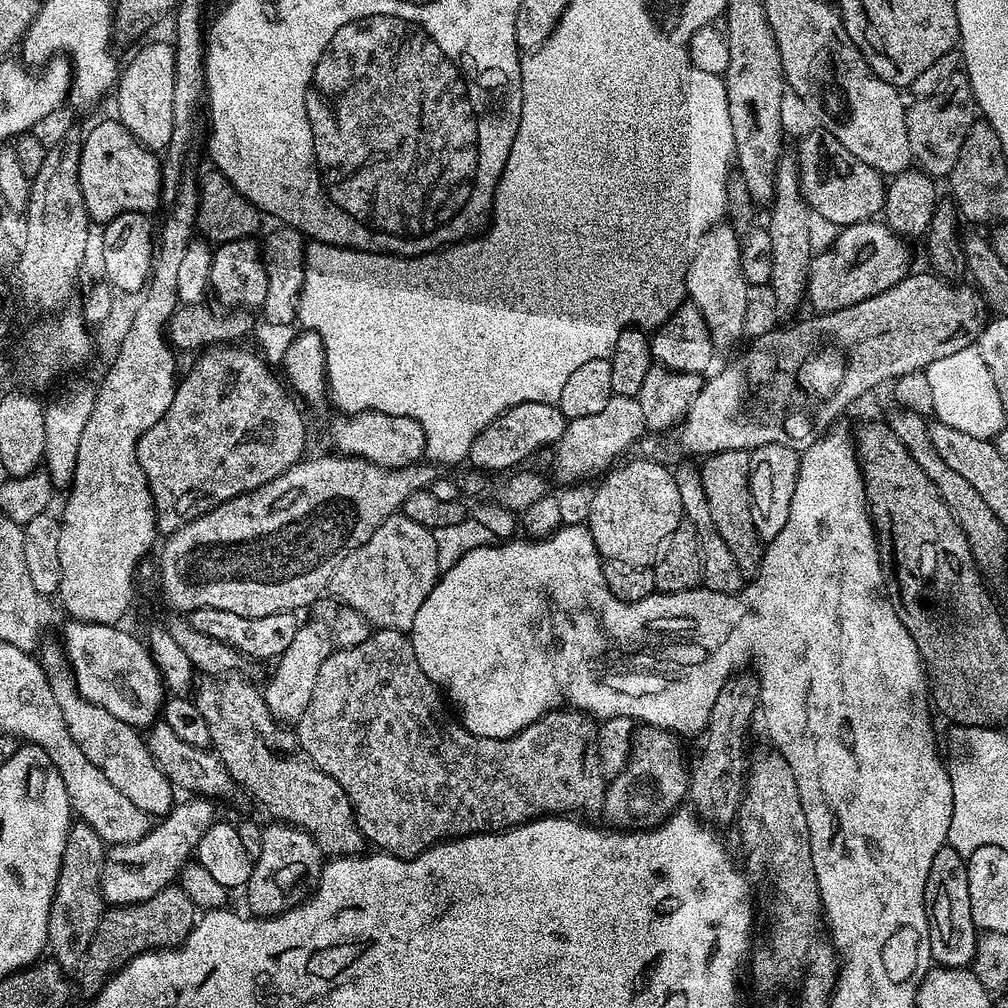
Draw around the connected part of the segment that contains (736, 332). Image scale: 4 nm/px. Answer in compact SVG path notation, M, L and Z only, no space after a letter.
M728 222L714 225L700 240L698 250L690 262L690 270L686 274L687 299L696 305L711 343L717 349L730 347L743 334L744 323L748 320L750 285L744 279L740 266L741 243L742 240L736 236Z

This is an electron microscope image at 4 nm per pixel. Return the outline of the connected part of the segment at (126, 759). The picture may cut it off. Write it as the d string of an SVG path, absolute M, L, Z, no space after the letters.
M57 643L42 648L38 652L40 666L48 677L54 702L62 712L66 730L70 730L70 738L74 738L78 750L82 750L82 754L86 754L86 758L106 776L107 781L119 792L126 794L126 798L130 798L130 802L134 802L138 810L148 813L152 818L167 816L174 807L174 789L166 774L162 774L162 770L148 753L141 733L131 724L116 720L114 714L92 704L77 691L63 649Z

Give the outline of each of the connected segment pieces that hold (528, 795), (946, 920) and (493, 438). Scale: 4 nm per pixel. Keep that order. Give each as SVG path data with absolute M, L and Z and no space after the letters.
M376 628L372 635L366 638L366 642L358 642L358 646L329 651L326 662L322 662L318 670L318 682L314 682L310 702L304 713L295 721L294 735L300 751L309 760L313 760L334 782L338 782L338 786L342 786L342 790L352 802L352 812L356 815L358 830L369 845L377 844L381 853L396 856L399 860L413 860L432 845L457 836L474 836L478 832L502 832L505 828L516 828L528 820L539 820L541 816L567 816L580 814L576 812L584 812L587 808L598 810L603 807L606 777L600 770L600 759L596 753L598 724L593 717L575 710L553 710L545 716L540 716L521 732L495 740L467 732L459 719L454 718L449 709L449 713L444 709L444 704L446 705L446 700L440 689L433 680L426 678L422 666L418 666L411 639L398 630Z
M945 846L938 850L938 854L934 854L934 862L930 862L930 874L926 878L924 905L928 911L928 933L933 961L941 968L968 968L975 956L978 929L970 914L968 865L958 850Z
M522 402L510 410L506 410L490 426L486 426L474 438L468 450L467 463L481 468L484 472L504 472L515 469L523 460L531 458L535 452L543 448L551 449L563 436L566 419L556 404L546 402Z

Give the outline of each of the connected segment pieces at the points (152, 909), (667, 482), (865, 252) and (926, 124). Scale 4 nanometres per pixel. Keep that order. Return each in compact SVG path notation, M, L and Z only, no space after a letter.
M178 886L163 888L154 898L146 898L142 902L121 904L107 909L100 917L100 925L96 927L96 937L84 955L84 963L78 969L80 988L87 994L95 994L104 987L104 981L128 961L142 952L151 952L161 948L175 948L188 937L194 923L193 904Z
M635 459L621 468L613 467L597 486L588 504L586 527L604 560L646 568L654 562L658 546L678 530L684 511L673 469L657 460Z
M875 219L863 220L860 224L849 224L832 248L817 251L808 266L806 300L812 303L812 312L823 314L849 308L866 298L874 298L890 290L909 275L908 248L903 239L892 232L884 222Z
M963 74L954 75L943 92L934 97L917 99L913 104L913 108L911 105L904 117L913 161L921 172L932 178L951 177L954 162L958 162L958 154L962 150L962 142L966 142L966 134L978 116L968 77Z

